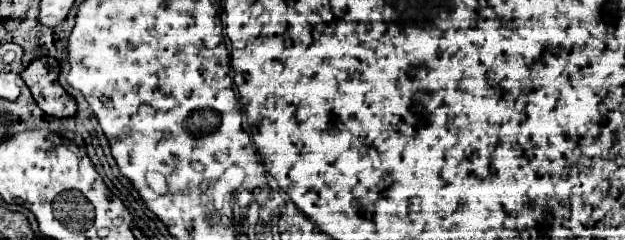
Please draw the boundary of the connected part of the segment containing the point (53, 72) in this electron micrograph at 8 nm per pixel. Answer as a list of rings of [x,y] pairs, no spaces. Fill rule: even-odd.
[[[38,57],[20,73],[20,77],[24,79],[34,101],[46,115],[60,119],[74,117],[76,101],[58,83],[58,73],[60,65],[54,57]]]

